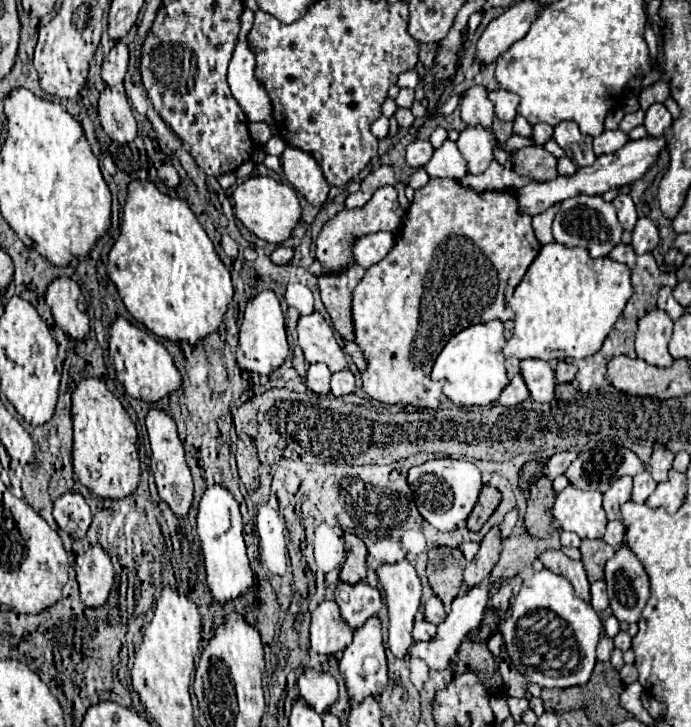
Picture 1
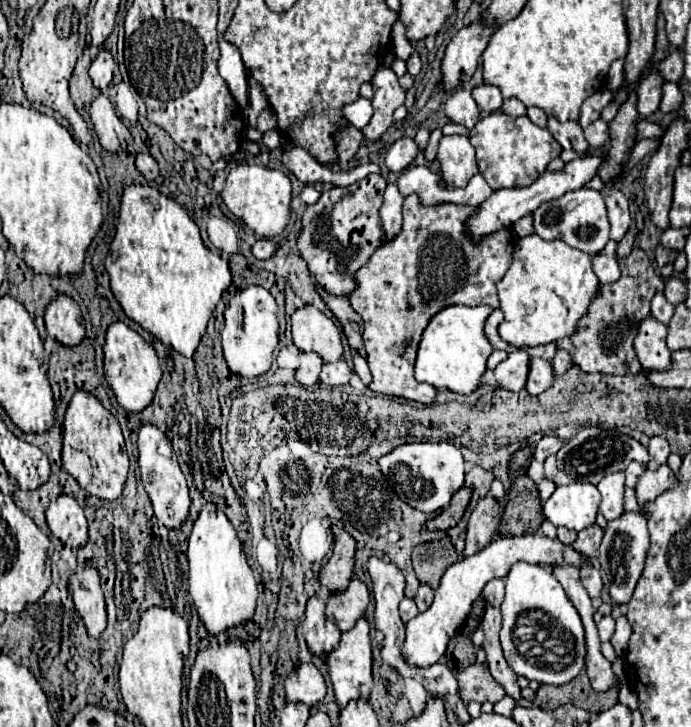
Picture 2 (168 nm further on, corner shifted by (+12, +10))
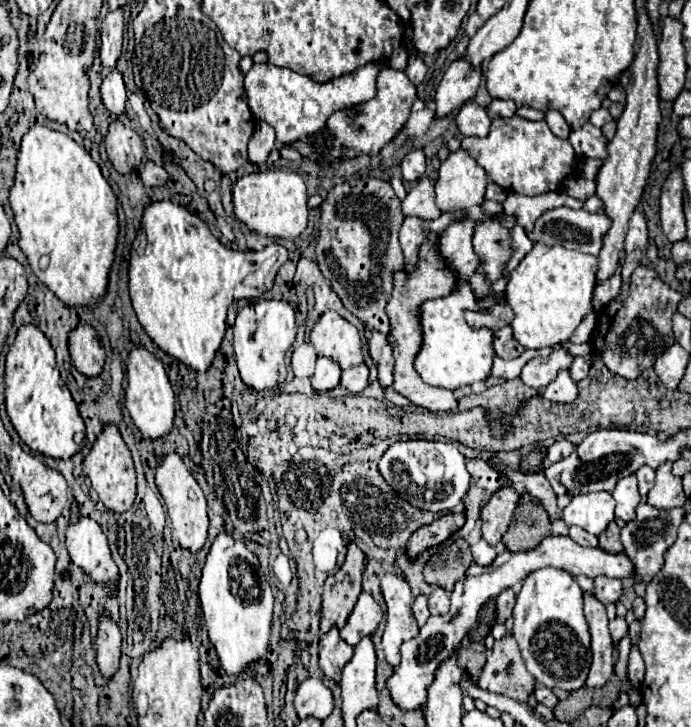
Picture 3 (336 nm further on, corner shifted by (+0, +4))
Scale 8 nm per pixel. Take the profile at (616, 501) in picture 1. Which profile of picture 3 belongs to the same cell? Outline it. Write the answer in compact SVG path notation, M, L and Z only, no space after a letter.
M634 474L618 480L612 496L616 500L616 518L620 518L624 522L630 522L632 518L636 518L634 510L640 504L640 494L638 494L638 486L636 486L636 476Z

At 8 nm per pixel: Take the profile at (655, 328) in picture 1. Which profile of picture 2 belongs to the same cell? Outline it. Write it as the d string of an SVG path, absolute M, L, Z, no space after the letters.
M648 316L640 324L640 332L634 340L634 348L638 354L638 360L646 372L650 370L668 370L672 366L670 362L670 350L666 346L668 328L658 322L654 316Z

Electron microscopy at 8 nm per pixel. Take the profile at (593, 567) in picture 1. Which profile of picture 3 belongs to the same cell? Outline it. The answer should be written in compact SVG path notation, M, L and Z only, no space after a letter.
M610 522L608 528L598 536L598 546L600 546L604 552L610 552L610 554L620 554L620 552L622 552L620 528L616 526L616 522Z

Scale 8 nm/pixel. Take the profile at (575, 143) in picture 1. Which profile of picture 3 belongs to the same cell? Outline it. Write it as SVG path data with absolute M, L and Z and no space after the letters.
M586 122L580 130L572 130L570 136L568 136L568 140L574 146L574 150L576 150L578 156L600 158L600 160L604 160L608 156L608 152L606 152L608 140L602 136L600 128L596 128L590 122Z

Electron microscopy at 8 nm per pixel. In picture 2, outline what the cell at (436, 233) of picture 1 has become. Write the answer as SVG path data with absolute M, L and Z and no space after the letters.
M416 194L406 196L402 232L394 240L384 242L356 272L358 286L350 296L350 304L364 320L366 360L374 376L370 390L432 404L436 388L414 380L418 344L430 318L452 304L488 304L500 308L496 284L508 270L516 236L510 228L502 228L486 236L480 244L474 244L466 238L466 220L474 210L460 204L424 208Z

